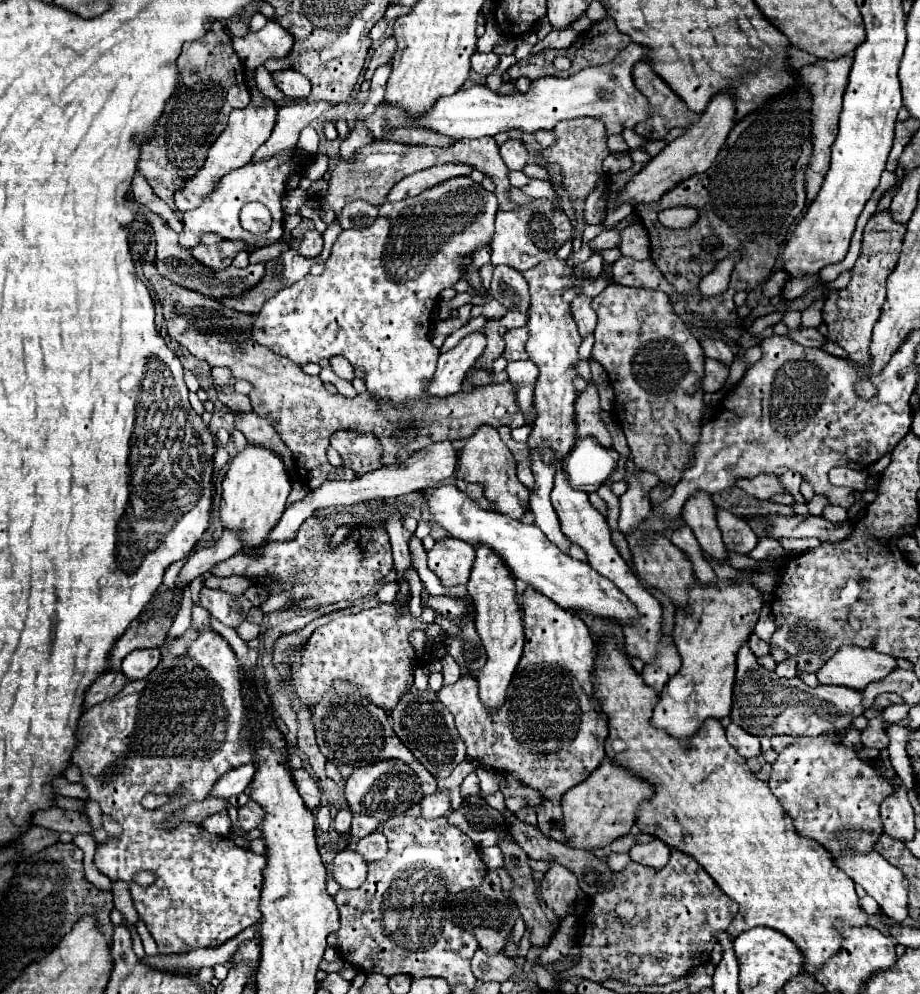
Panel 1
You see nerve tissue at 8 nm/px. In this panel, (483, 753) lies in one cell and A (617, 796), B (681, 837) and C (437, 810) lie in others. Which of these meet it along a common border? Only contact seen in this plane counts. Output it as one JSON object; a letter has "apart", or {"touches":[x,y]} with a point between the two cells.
{"A":{"touches":[573,787]},"B":{"touches":[600,701]},"C":"apart"}

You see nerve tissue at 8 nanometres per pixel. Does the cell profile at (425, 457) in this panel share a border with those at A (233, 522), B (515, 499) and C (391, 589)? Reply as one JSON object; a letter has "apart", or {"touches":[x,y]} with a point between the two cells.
{"A":{"touches":[276,523]},"B":{"touches":[457,459]},"C":"apart"}

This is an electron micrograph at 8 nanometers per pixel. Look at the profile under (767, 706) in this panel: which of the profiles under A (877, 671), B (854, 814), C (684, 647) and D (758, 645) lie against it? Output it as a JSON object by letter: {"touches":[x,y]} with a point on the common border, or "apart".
{"A":{"touches":[842,684]},"B":{"touches":[816,734]},"C":{"touches":[734,677]},"D":{"touches":[751,650]}}

